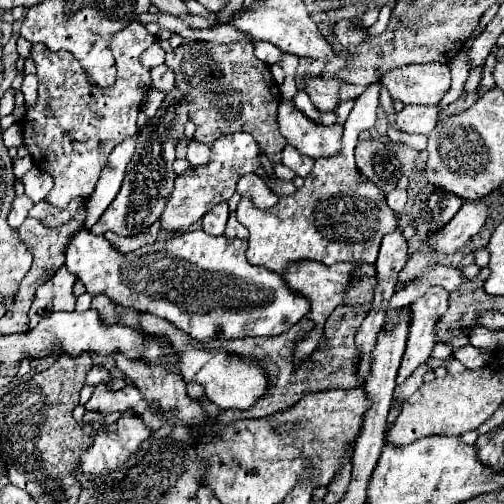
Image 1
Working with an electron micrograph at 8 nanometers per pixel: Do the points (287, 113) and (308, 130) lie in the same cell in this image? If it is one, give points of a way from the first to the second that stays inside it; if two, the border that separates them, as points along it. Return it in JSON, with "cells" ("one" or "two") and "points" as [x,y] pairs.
{"cells":"one","points":[[292,119]]}

